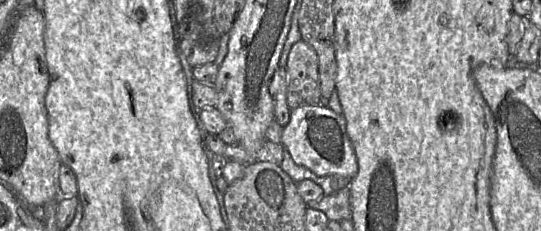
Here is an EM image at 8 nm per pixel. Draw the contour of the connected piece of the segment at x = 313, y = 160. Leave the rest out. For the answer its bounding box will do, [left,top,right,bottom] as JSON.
[281,105,358,179]

